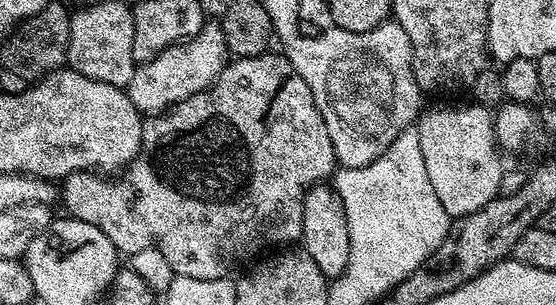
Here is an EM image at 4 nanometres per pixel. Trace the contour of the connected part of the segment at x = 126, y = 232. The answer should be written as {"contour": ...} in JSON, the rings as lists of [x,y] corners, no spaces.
{"contour":[[[93,172],[71,173],[61,181],[61,204],[78,221],[93,223],[105,231],[120,254],[130,255],[145,249],[145,209],[137,207],[137,187],[131,185],[131,175],[120,172],[114,179],[104,179]]]}

